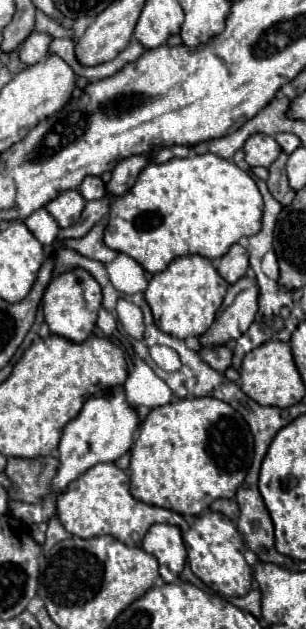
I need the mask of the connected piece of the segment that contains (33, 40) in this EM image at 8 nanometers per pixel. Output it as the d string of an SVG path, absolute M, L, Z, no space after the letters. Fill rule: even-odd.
M30 33L28 39L20 45L20 59L26 65L36 65L40 63L46 55L48 55L48 47L50 47L52 37L48 33Z

